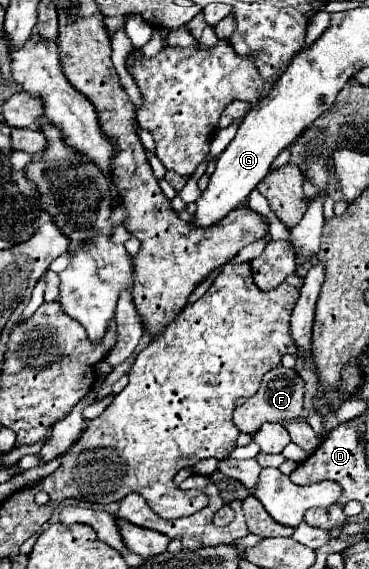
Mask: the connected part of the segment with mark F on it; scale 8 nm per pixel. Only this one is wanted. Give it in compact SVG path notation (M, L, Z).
M278 365L276 369L268 371L262 379L262 385L256 395L252 395L246 403L236 407L232 421L240 433L254 435L264 423L286 423L294 421L302 413L302 397L304 397L304 381L294 369L286 369Z

